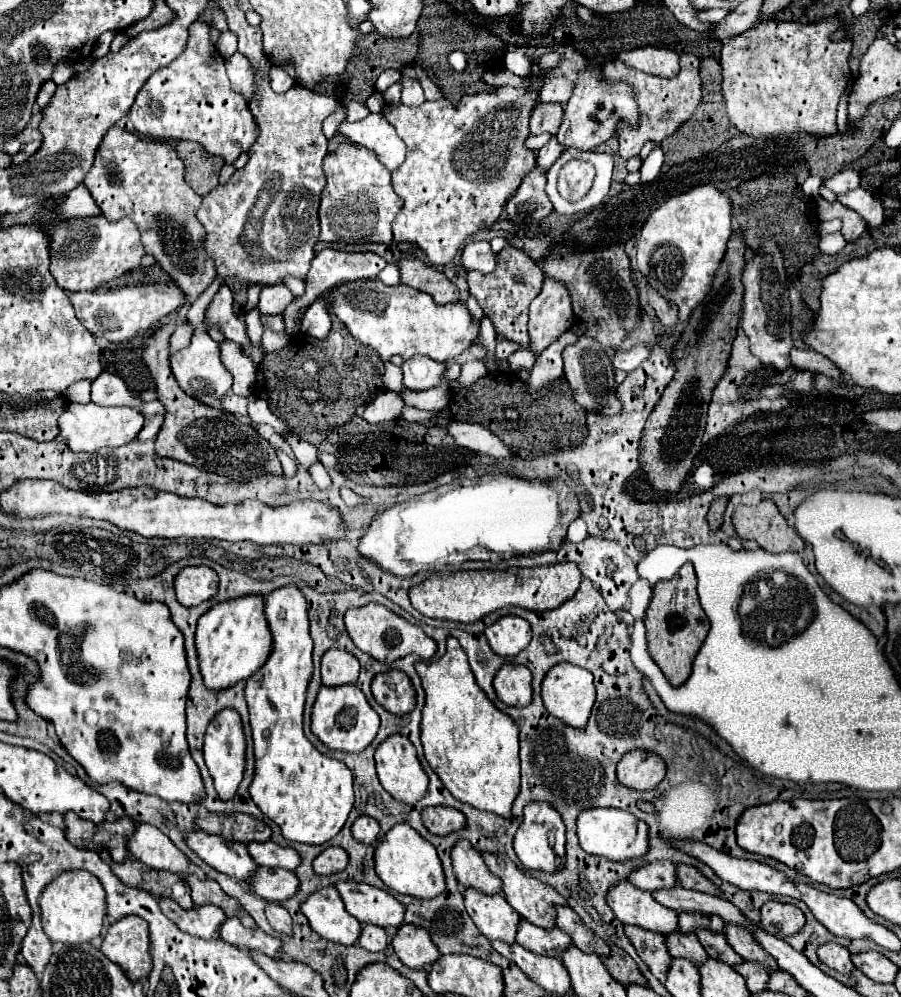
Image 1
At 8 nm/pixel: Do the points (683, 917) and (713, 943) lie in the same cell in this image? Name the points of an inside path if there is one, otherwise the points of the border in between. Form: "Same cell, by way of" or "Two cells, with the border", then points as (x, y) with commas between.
Two cells, with the border (695, 933), (695, 931), (698, 928), (708, 930), (712, 929), (714, 932), (723, 933)

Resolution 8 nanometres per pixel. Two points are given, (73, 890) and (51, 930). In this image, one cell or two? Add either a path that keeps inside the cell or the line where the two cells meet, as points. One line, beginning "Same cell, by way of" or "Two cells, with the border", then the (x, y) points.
Same cell, by way of (69, 906), (58, 913)

